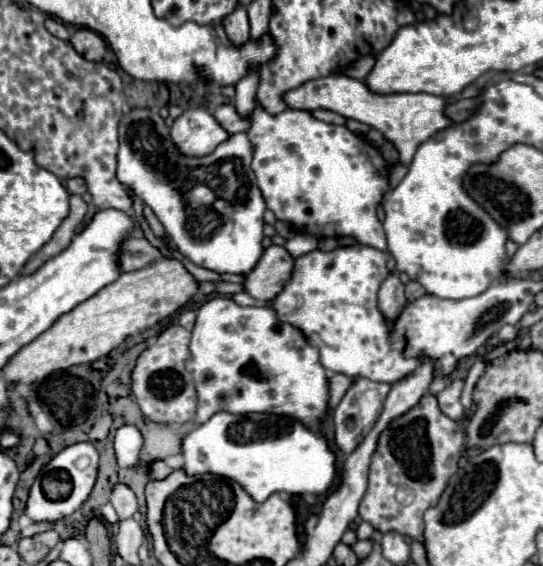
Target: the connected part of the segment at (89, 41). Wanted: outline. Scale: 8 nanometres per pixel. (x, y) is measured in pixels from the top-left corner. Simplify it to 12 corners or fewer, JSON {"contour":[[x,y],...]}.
{"contour":[[77,29],[69,41],[79,55],[103,61],[107,43],[91,29]]}

